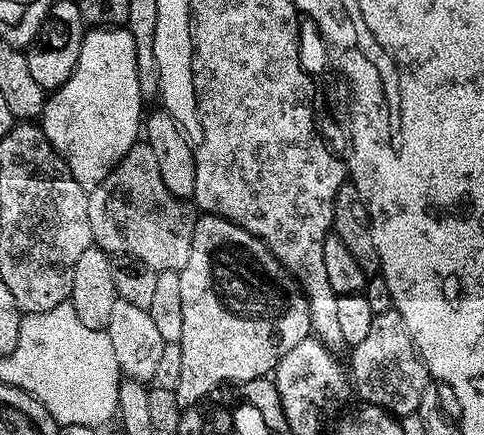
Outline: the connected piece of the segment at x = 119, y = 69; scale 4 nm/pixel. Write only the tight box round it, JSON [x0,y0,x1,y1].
[40,26,144,189]

